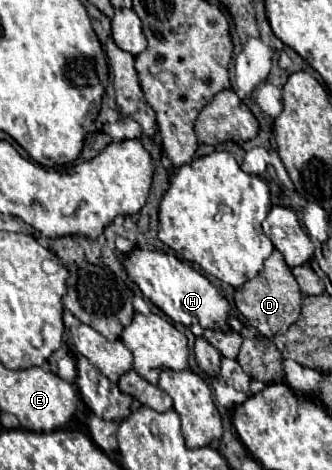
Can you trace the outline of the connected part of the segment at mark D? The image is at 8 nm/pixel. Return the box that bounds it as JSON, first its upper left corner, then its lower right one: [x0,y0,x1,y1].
[234,250,302,338]

